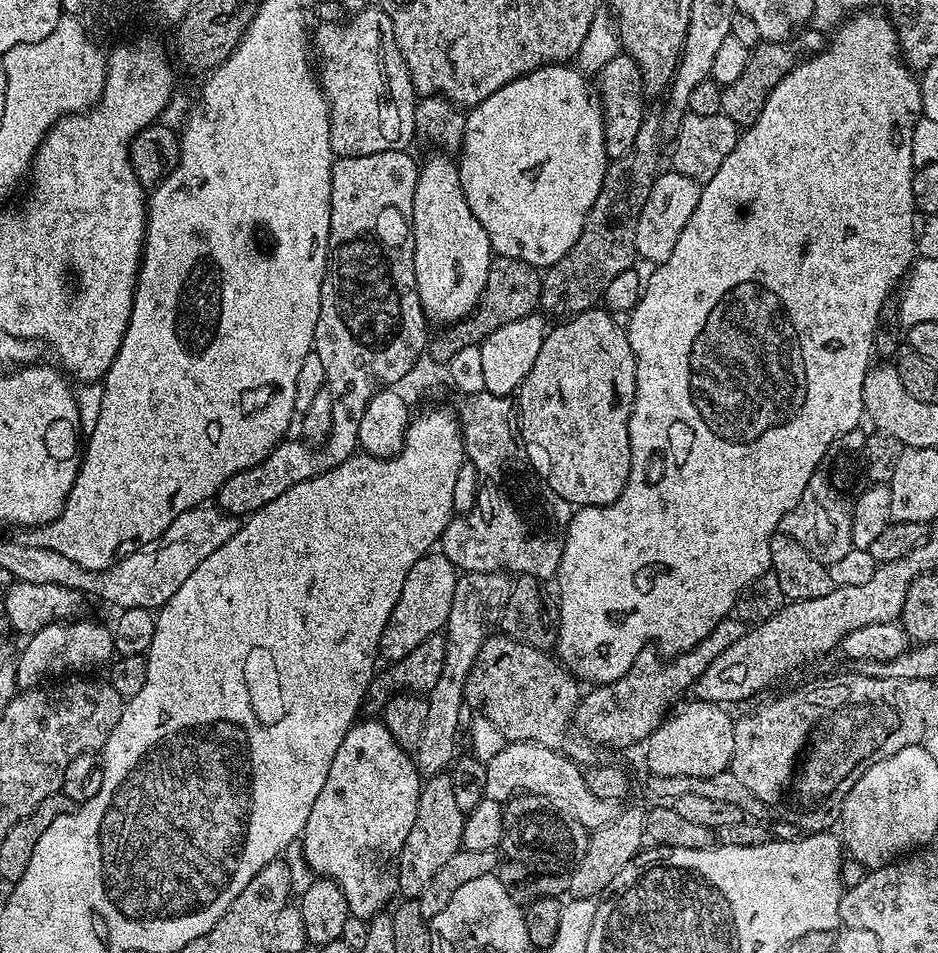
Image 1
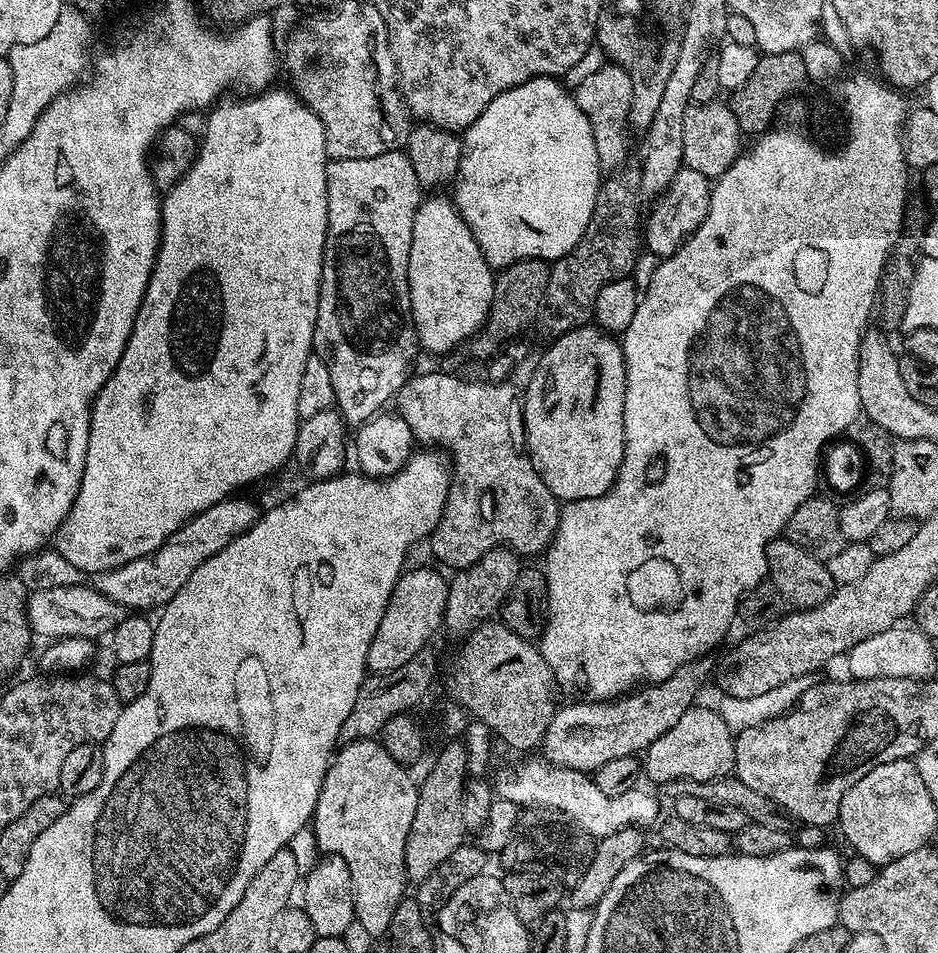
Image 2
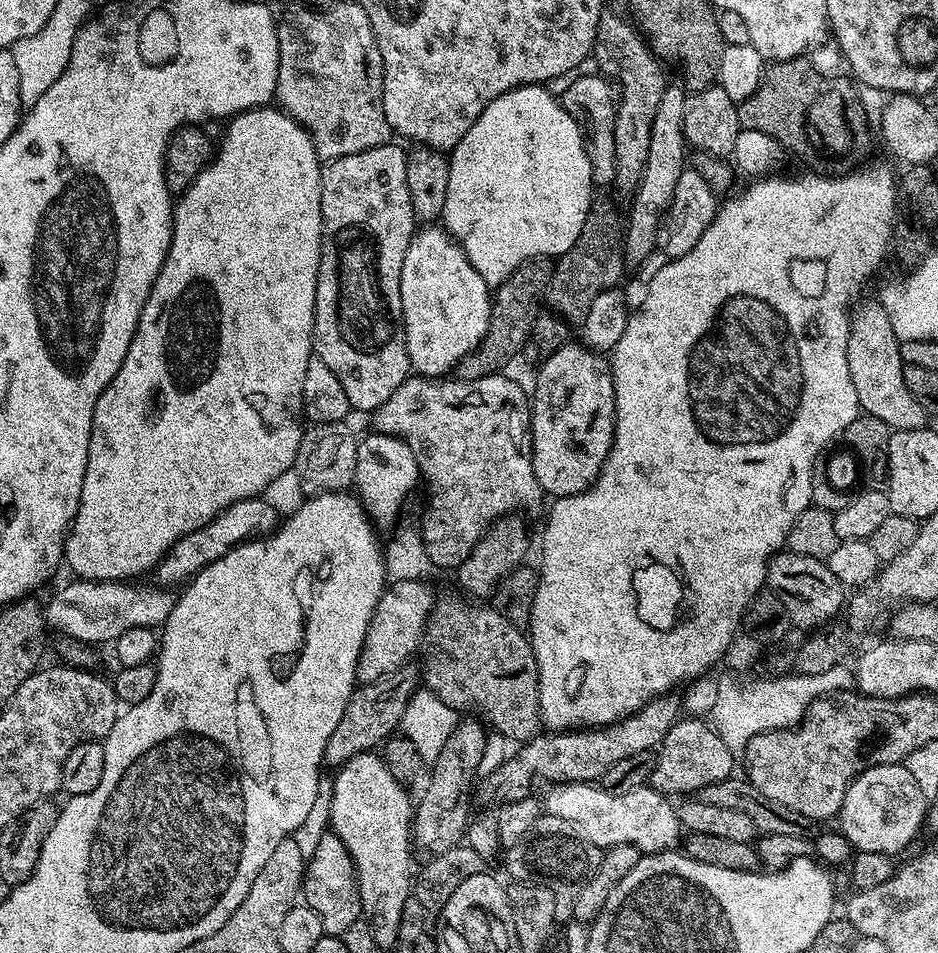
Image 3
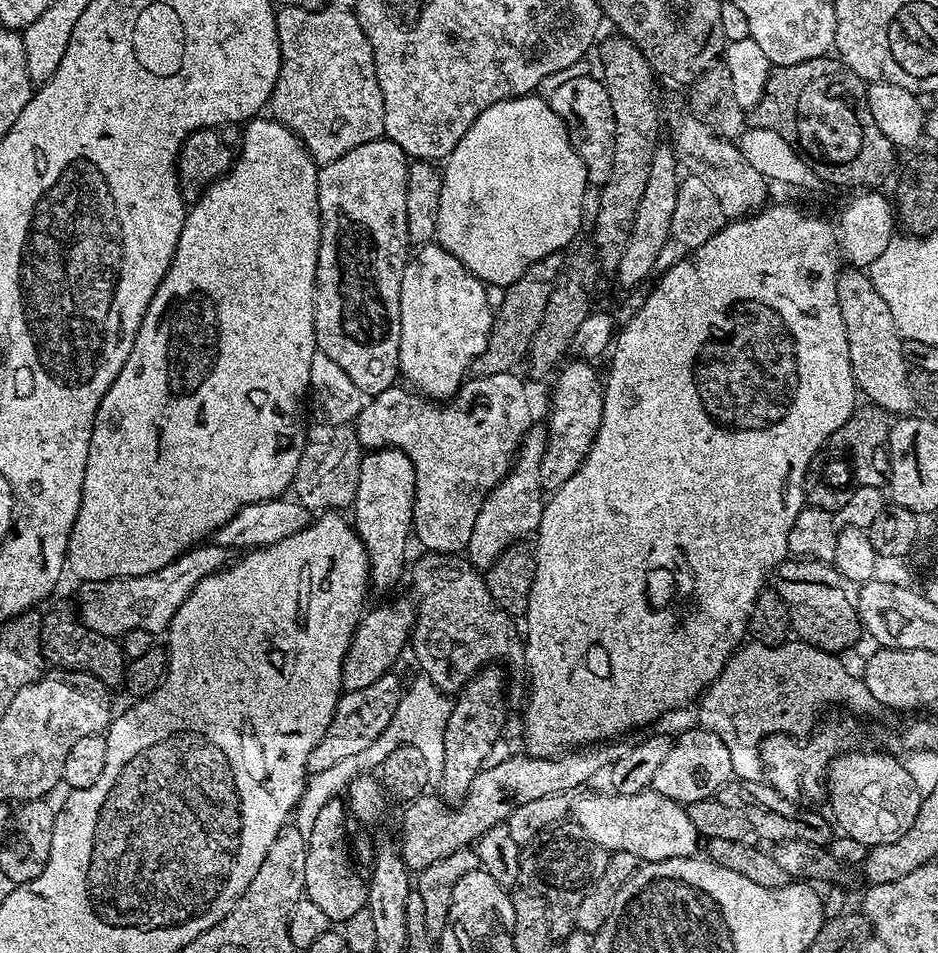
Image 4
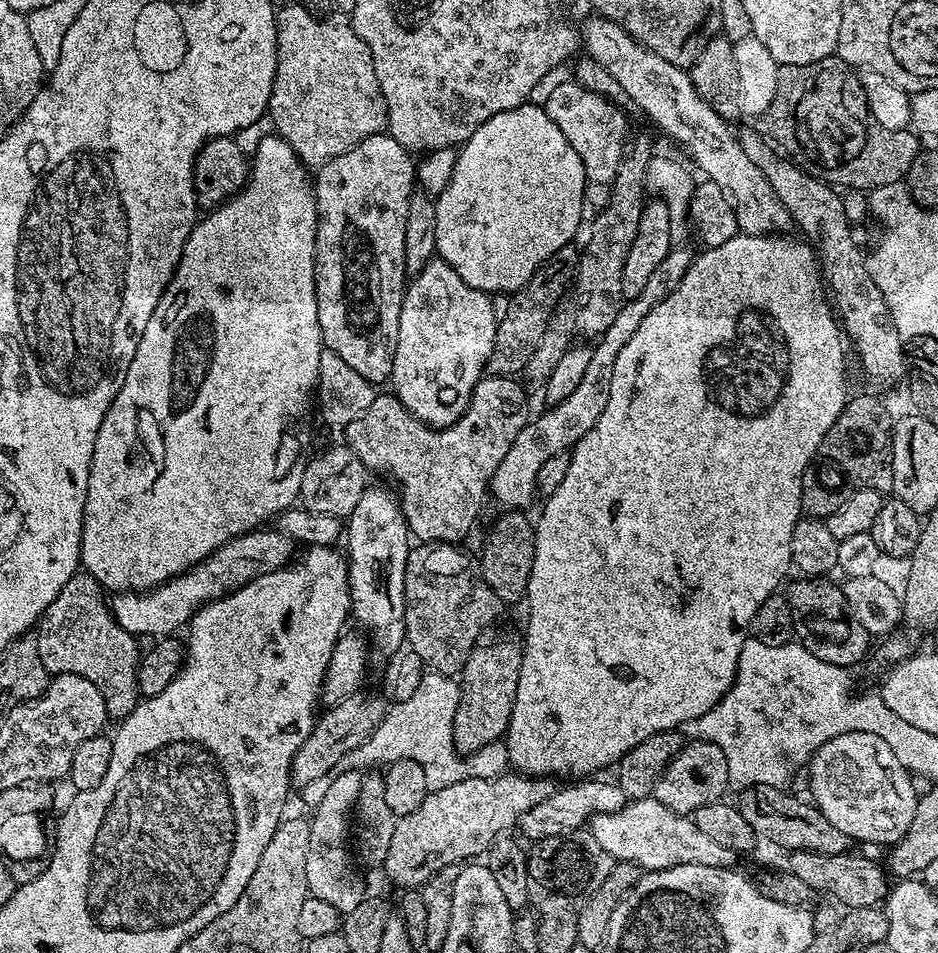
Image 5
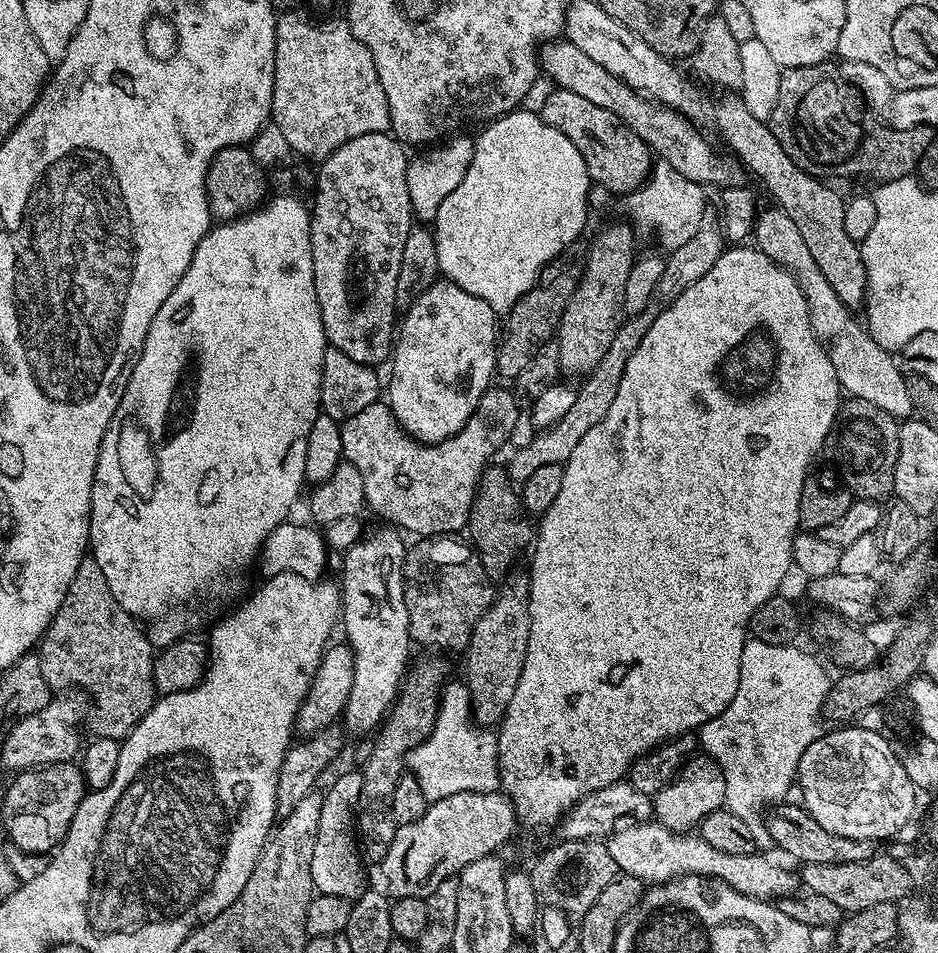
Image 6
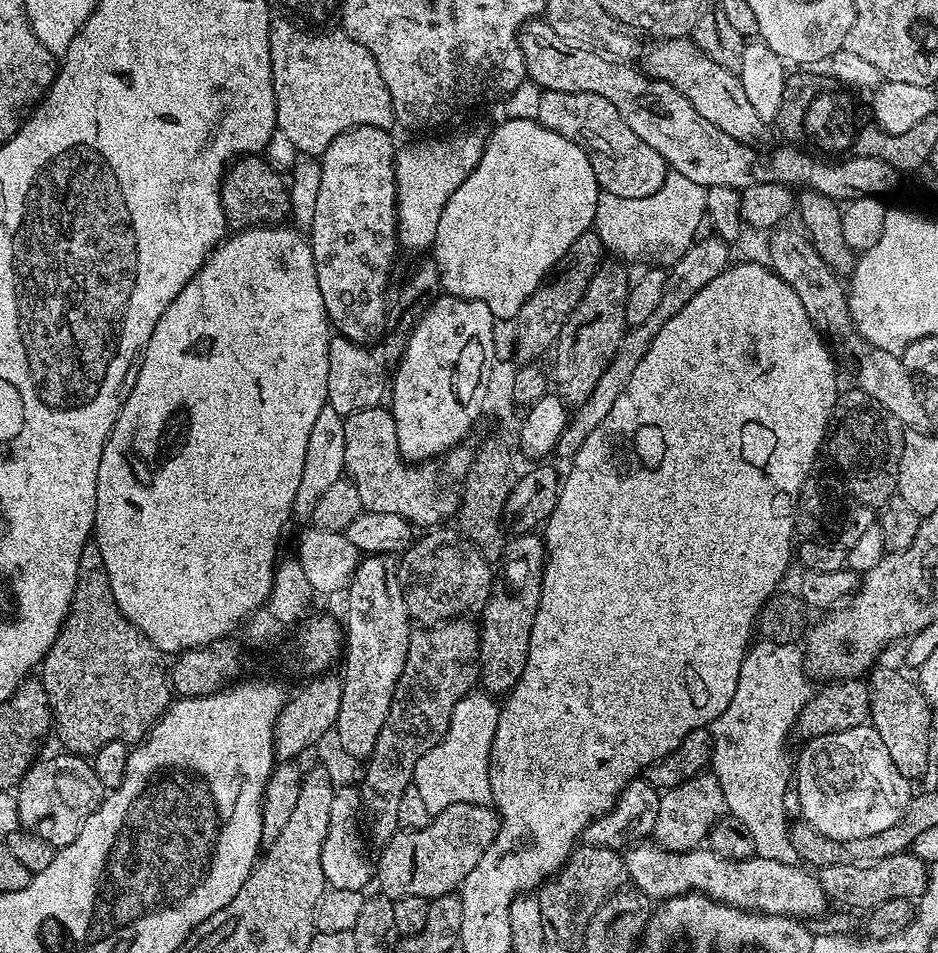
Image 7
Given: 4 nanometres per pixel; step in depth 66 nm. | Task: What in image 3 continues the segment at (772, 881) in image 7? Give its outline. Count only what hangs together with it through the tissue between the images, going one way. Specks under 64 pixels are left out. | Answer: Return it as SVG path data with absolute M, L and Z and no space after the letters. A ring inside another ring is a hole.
M592 782L582 784L552 784L549 792L542 797L543 811L557 816L560 820L569 820L579 835L594 842L601 850L613 848L616 844L633 844L641 853L663 852L676 839L681 839L680 818L674 804L663 792L657 792L651 786L635 788L622 794L608 792L603 786Z

